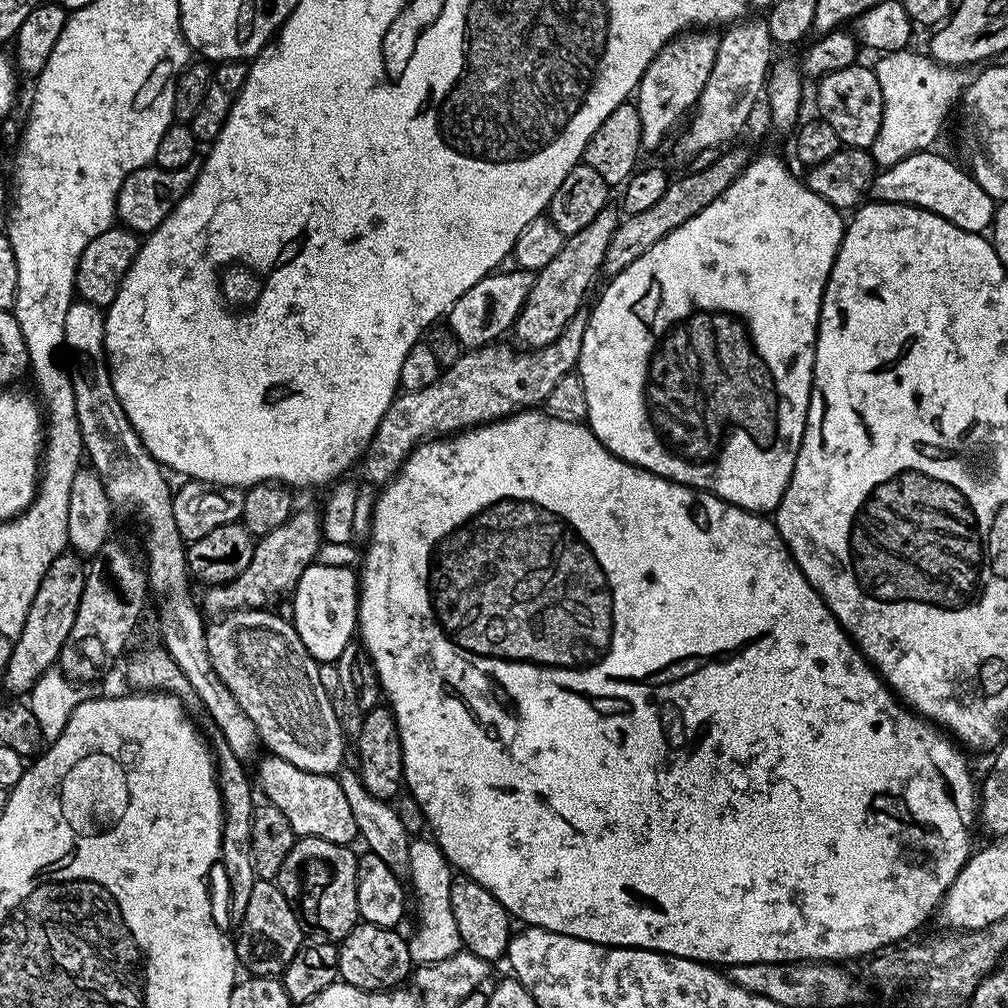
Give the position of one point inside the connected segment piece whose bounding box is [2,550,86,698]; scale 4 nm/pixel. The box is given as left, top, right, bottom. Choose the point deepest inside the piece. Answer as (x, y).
(36, 650)

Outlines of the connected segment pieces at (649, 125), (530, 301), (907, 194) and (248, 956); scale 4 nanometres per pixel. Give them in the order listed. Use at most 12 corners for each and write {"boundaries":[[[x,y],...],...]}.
{"boundaries":[[[681,32],[634,93],[641,149],[695,109],[720,36]],[[605,207],[535,273],[514,333],[541,348],[581,311],[621,217]],[[936,150],[873,178],[882,202],[916,204],[967,232],[987,233],[994,202]],[[257,878],[234,936],[252,976],[279,977],[302,943],[282,890]]]}

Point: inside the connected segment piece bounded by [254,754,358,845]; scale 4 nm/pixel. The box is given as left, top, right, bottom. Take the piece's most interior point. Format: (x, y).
(315, 805)

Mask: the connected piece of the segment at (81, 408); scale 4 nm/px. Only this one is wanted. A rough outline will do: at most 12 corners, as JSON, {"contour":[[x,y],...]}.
{"contour":[[73,299],[64,351],[87,463],[144,523],[162,647],[239,760],[260,735],[210,662],[173,485],[108,369],[105,309]]}

